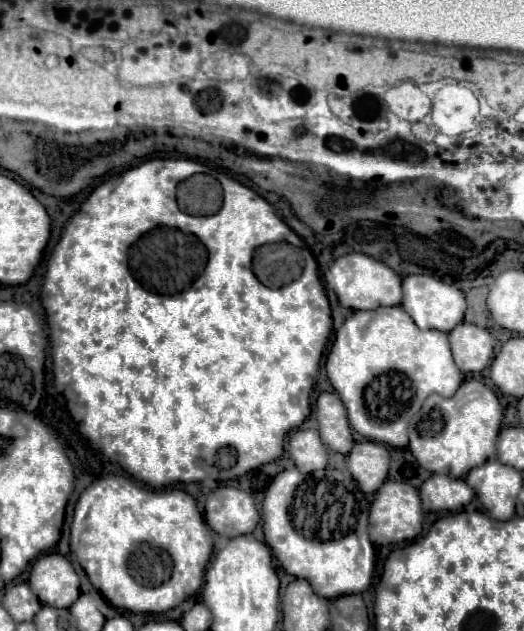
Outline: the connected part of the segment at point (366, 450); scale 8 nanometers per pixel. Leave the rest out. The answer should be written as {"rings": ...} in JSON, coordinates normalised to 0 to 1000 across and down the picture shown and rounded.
{"rings":[[[681,700],[662,719],[662,745],[693,780],[716,780],[739,758],[742,716],[723,700]]]}

